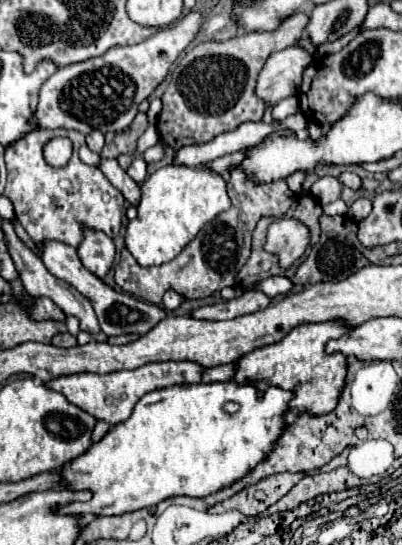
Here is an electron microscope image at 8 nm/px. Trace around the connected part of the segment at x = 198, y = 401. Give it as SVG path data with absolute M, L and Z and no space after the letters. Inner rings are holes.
M224 381L224 383L196 383L196 385L172 385L166 389L158 389L158 391L150 391L146 393L134 407L132 415L128 421L114 425L104 437L102 441L94 443L84 455L72 459L70 463L66 463L62 467L62 483L72 489L72 491L80 491L80 489L88 489L92 491L92 499L88 503L70 503L66 507L60 507L60 513L76 513L76 515L84 515L84 513L96 513L96 515L122 515L122 513L130 513L130 511L138 511L144 507L154 507L158 503L162 503L168 497L176 497L176 495L188 495L188 497L208 497L224 487L230 487L232 483L236 483L238 479L242 479L244 475L248 475L248 471L254 471L254 467L258 463L264 463L264 459L268 459L268 451L272 451L272 447L276 445L276 439L280 439L280 435L284 433L286 427L286 413L288 413L288 403L292 399L292 391L280 389L280 387L268 387L264 391L262 397L258 397L258 389L250 383L236 383L236 381ZM224 403L238 403L240 409L236 413L226 413L224 411Z

